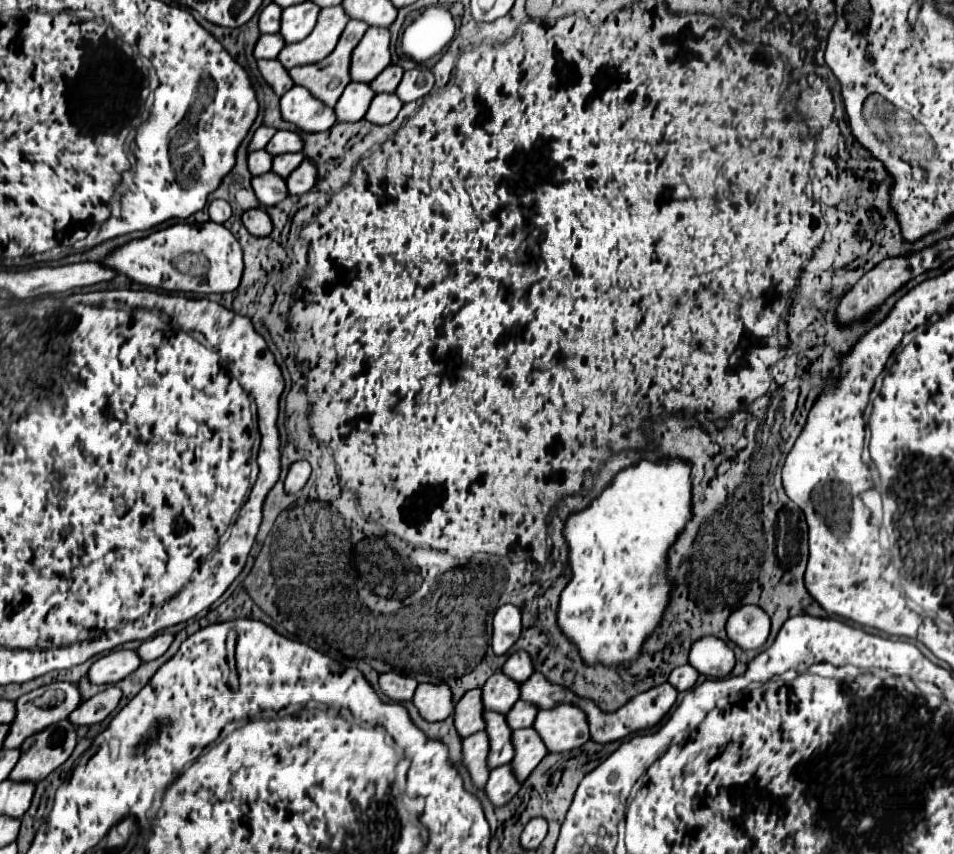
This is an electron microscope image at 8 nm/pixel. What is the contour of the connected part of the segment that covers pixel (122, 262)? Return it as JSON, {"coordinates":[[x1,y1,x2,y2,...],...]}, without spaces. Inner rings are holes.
{"coordinates":[[175,223,169,225,161,231,153,231,147,237,141,239,131,239,129,243,113,249,111,253,107,253,107,257,103,259,103,267,113,269,119,275,129,277,135,283,141,283,145,287,153,287,153,289,161,289,161,291,169,291,169,293,227,293,227,291,235,291,239,287,241,281,241,273,243,273,243,253,241,253,241,245,239,241,233,237,233,233,219,223],[181,253,203,253,209,259,209,271,201,277,193,277,193,275,183,275,177,273,177,269,173,267,173,259,179,257]]}

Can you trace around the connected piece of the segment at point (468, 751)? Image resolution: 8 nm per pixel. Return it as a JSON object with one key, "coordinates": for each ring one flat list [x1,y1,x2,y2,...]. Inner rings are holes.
{"coordinates":[[479,731,475,735,469,735,461,741,461,753,463,753,463,765,471,775,471,781,477,789,483,787,489,775,487,767,487,735,485,731]]}

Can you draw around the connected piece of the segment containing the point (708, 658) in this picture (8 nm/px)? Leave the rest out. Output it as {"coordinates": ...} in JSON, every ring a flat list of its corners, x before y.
{"coordinates":[[707,637,699,639,699,643,693,643,689,653,689,665,693,665,703,675,723,679,731,673,735,665,735,655,727,643,715,637]]}

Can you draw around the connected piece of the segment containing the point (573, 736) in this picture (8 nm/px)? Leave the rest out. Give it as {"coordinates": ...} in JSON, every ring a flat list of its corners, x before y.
{"coordinates":[[559,703,551,711,539,711,533,723,549,753,571,751,589,741,587,719,575,705]]}

